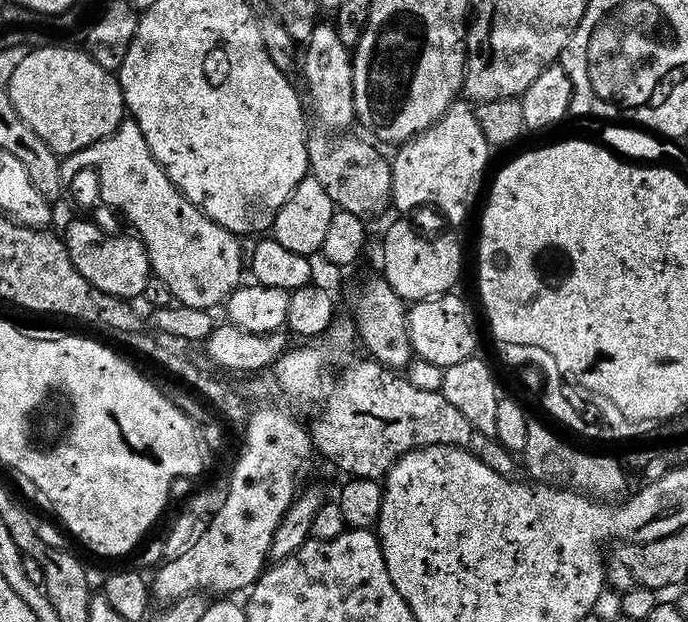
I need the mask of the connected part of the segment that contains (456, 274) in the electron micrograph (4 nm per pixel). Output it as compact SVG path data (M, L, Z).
M400 218L394 223L384 240L384 272L386 282L398 293L401 301L408 304L420 303L426 300L436 299L440 296L453 293L464 272L464 248L459 238L454 234L448 234L432 242L424 240L412 231L407 219Z

